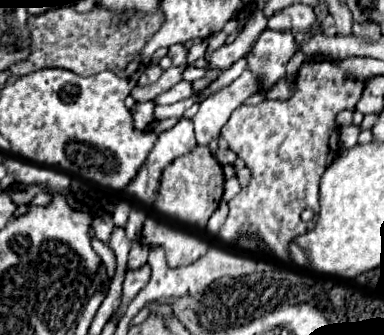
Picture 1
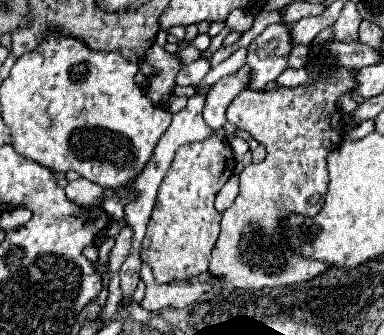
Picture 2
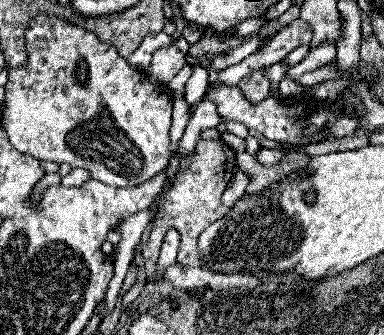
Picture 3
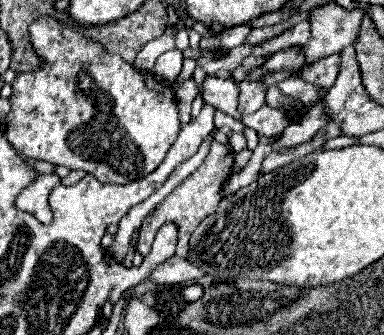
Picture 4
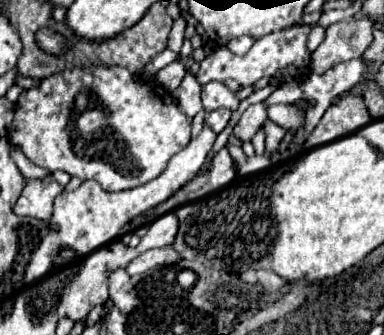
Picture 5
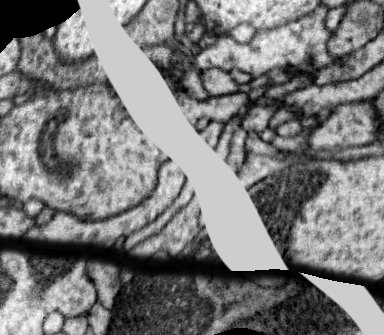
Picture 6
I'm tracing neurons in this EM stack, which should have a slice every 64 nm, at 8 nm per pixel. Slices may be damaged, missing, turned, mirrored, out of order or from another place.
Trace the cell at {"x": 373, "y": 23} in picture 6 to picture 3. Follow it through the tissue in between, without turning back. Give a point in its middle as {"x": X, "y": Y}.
{"x": 322, "y": 13}

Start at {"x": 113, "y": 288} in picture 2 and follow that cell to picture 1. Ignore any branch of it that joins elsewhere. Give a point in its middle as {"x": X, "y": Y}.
{"x": 136, "y": 220}

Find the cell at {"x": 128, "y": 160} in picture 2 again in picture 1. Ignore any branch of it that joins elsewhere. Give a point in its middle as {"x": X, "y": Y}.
{"x": 73, "y": 126}

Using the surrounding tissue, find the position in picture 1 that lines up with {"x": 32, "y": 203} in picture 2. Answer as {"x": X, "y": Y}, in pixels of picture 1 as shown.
{"x": 37, "y": 187}

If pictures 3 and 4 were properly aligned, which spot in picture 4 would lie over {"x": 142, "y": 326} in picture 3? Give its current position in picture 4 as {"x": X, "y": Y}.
{"x": 141, "y": 321}

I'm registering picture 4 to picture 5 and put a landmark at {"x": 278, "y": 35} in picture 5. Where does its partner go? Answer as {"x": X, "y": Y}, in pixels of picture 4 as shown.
{"x": 273, "y": 23}

